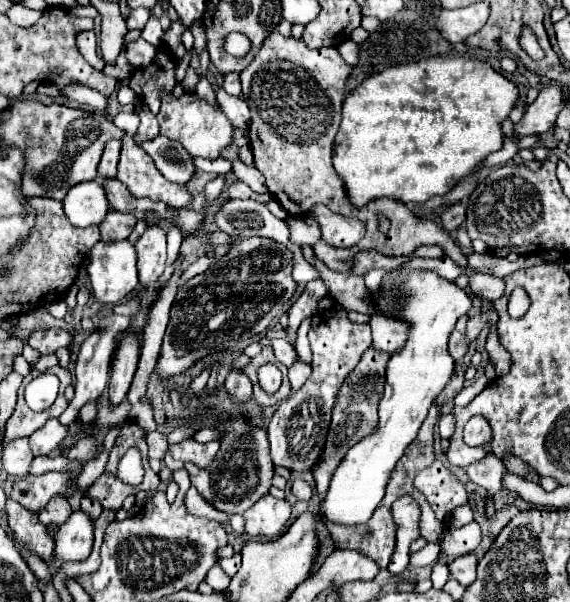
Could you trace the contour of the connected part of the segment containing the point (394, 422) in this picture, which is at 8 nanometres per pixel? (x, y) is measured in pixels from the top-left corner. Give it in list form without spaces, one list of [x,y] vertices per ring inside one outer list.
[[[397,269],[397,273],[403,273],[405,279],[395,283],[395,279],[385,277],[379,293],[371,295],[371,307],[377,315],[395,317],[407,323],[409,339],[391,355],[387,363],[377,431],[347,451],[345,459],[333,473],[327,497],[321,503],[327,519],[341,525],[357,525],[371,519],[375,507],[385,495],[385,485],[395,469],[395,463],[401,459],[405,447],[417,437],[431,403],[455,373],[455,361],[447,351],[449,337],[457,319],[467,315],[473,305],[465,289],[459,289],[455,283],[439,277],[437,273],[419,269]]]

